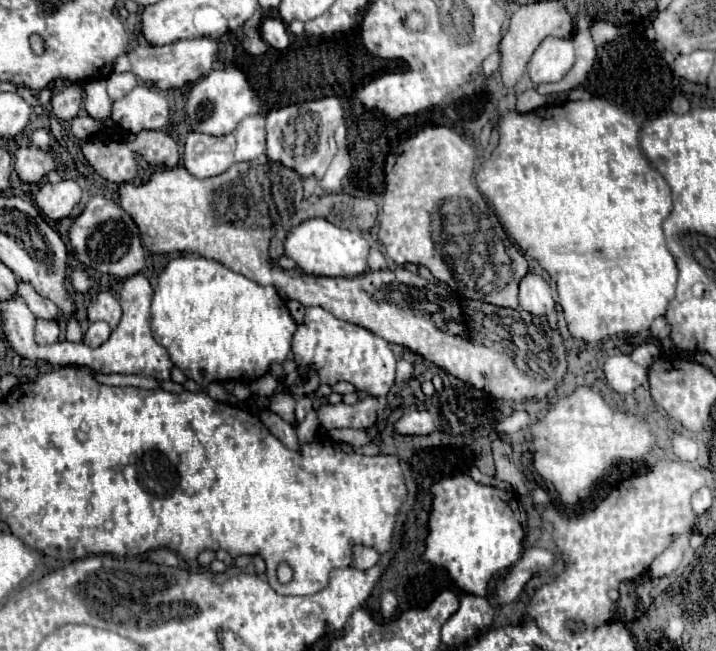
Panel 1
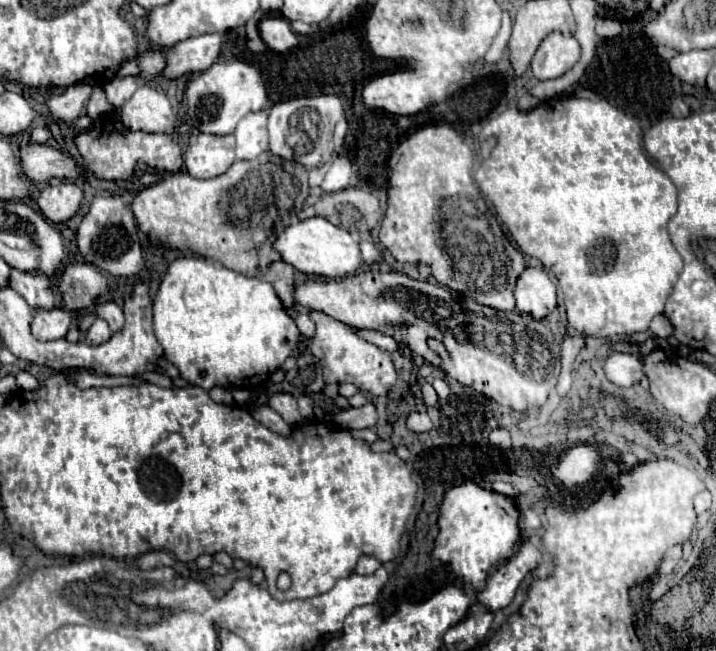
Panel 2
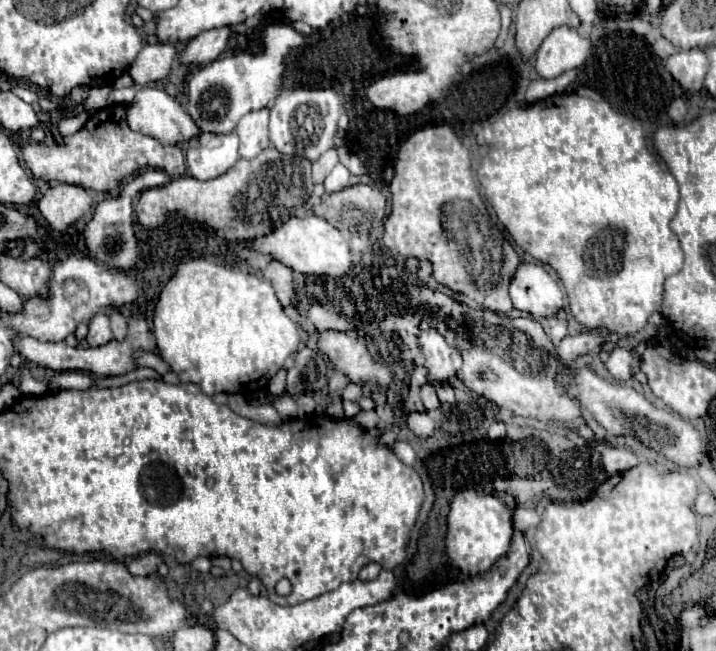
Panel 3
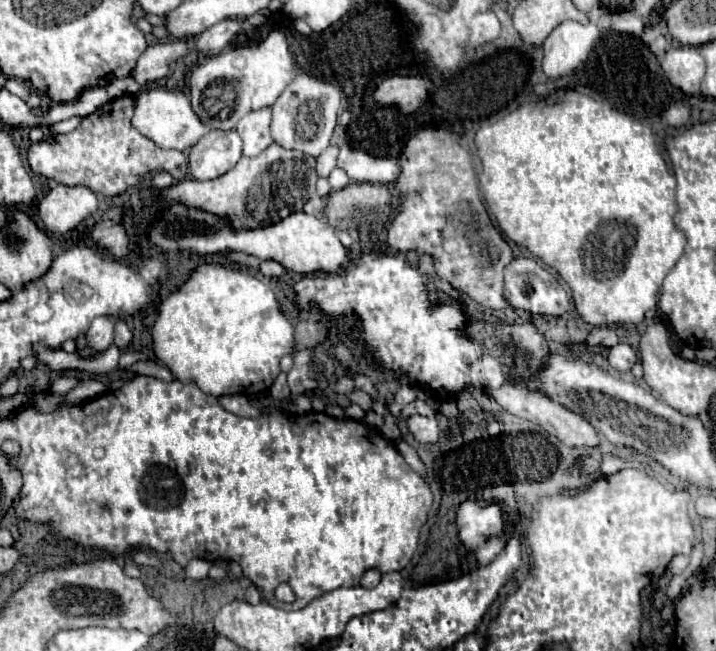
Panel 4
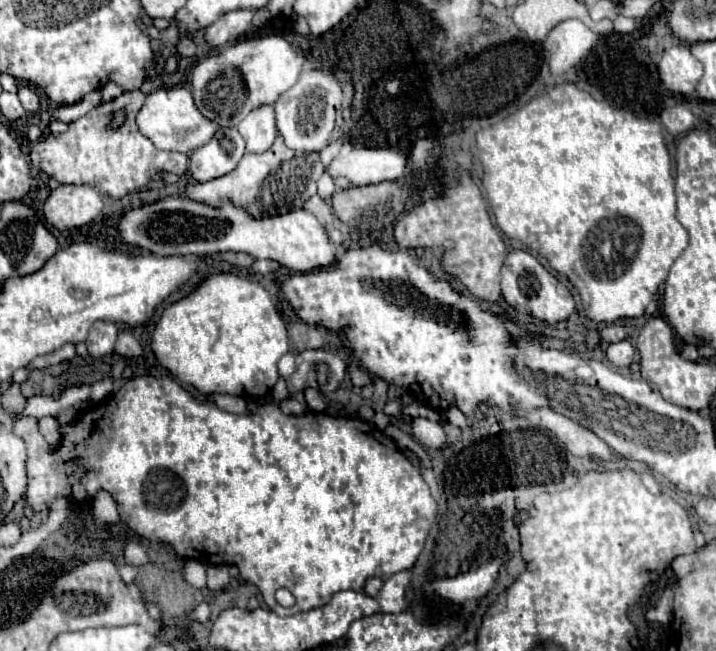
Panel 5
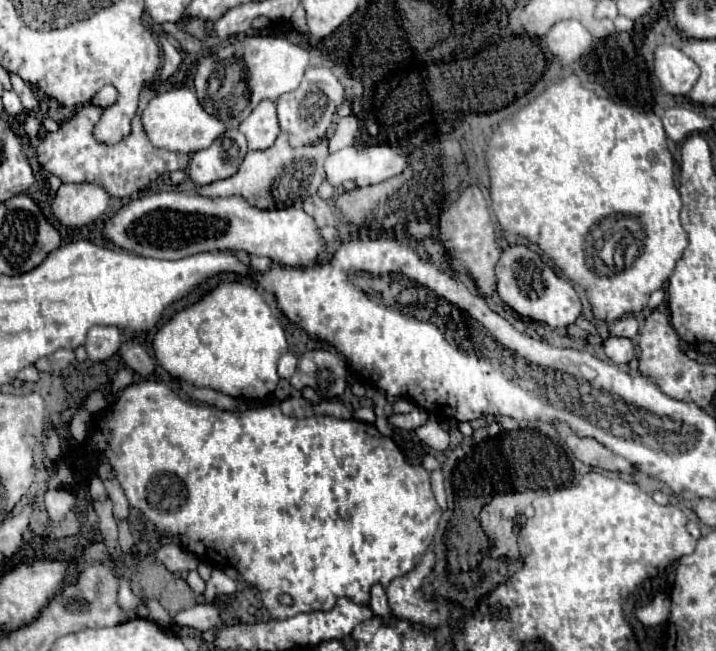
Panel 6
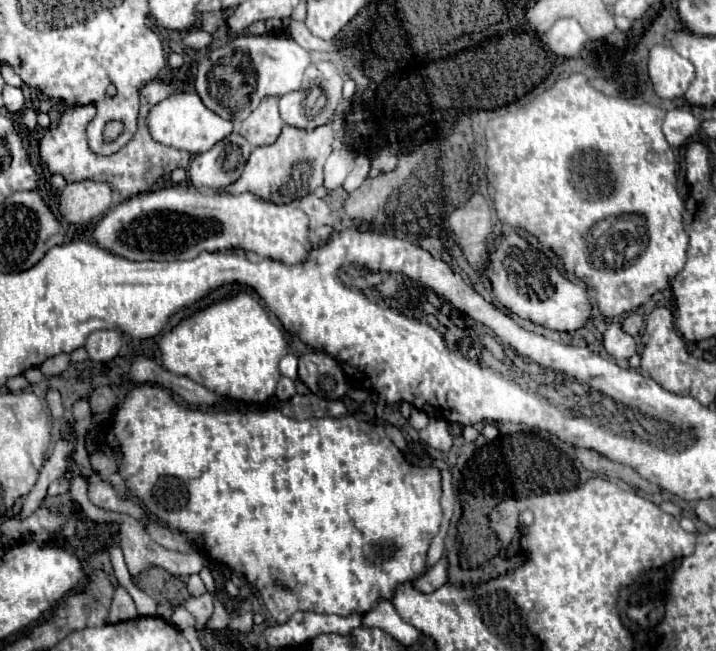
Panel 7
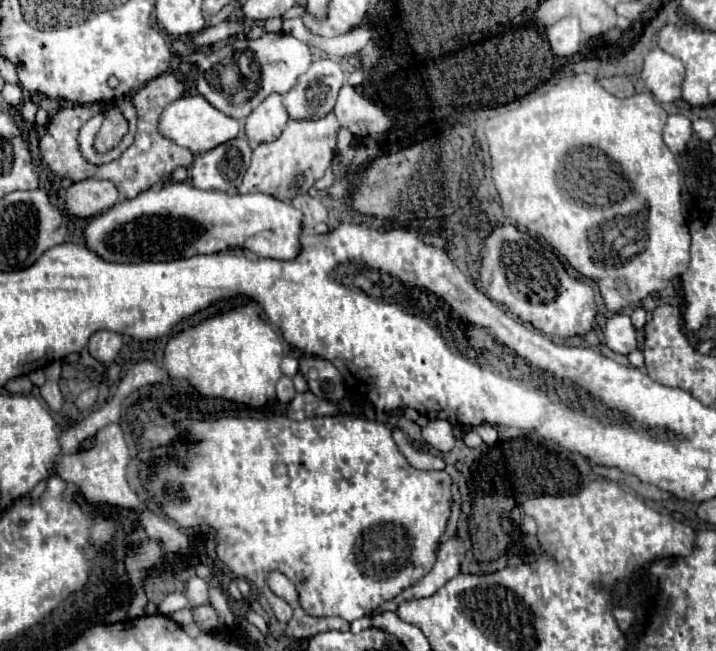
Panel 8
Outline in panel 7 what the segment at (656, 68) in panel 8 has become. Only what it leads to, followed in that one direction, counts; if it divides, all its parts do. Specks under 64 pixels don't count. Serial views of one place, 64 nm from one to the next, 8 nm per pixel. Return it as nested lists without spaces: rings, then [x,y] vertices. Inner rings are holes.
[[[662,44],[662,46],[654,46],[650,50],[650,56],[648,56],[648,76],[652,80],[652,86],[654,86],[654,92],[656,92],[658,98],[674,100],[674,98],[684,96],[686,86],[694,78],[694,66],[686,58],[682,58],[678,52],[670,50],[670,46]]]

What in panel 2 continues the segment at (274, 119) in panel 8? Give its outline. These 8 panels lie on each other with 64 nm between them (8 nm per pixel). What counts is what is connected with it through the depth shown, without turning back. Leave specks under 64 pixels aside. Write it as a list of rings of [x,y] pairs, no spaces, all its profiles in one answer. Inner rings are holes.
[[[258,110],[246,114],[236,126],[236,158],[238,160],[254,160],[264,150],[268,150],[268,112]]]

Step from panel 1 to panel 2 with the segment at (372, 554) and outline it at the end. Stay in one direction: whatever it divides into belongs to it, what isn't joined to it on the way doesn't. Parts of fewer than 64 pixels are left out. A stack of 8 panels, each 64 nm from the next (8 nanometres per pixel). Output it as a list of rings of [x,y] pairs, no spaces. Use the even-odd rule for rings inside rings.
[[[366,556],[366,558],[360,558],[358,560],[358,566],[356,566],[356,574],[362,574],[362,576],[370,576],[374,574],[382,564],[374,558],[374,556]]]

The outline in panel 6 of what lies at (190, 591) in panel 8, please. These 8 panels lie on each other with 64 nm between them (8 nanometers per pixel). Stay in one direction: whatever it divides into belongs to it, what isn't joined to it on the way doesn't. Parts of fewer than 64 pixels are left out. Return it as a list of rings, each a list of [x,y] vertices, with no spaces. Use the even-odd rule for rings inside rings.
[[[196,570],[188,572],[186,582],[188,582],[188,586],[190,586],[190,588],[192,588],[196,594],[202,594],[202,592],[204,592],[204,588],[206,588],[206,582],[200,578],[200,574],[198,574]]]

